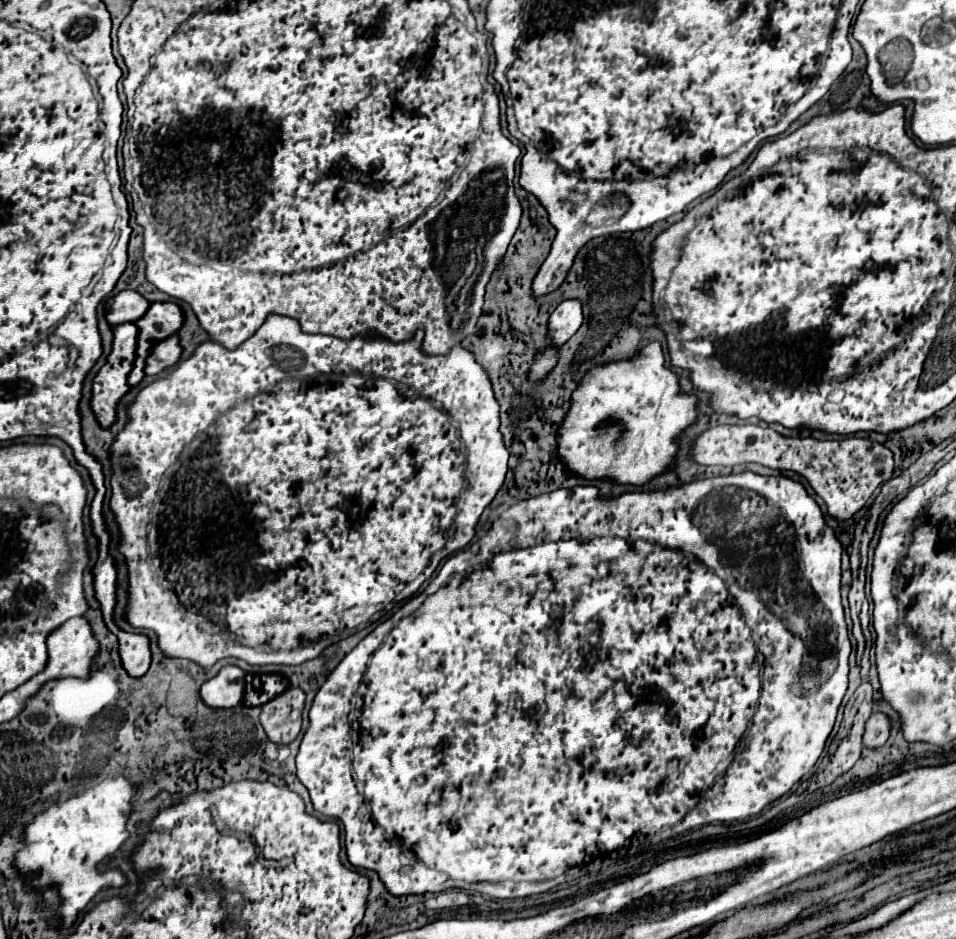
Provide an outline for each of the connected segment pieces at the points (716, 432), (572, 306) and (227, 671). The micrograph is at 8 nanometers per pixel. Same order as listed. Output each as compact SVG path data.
M716 425L706 429L694 443L694 459L700 465L738 465L760 463L770 469L788 469L802 475L812 489L824 499L828 515L838 521L848 521L858 513L872 493L892 477L892 451L870 439L818 441L812 437L782 437L770 427L760 425Z
M578 299L562 301L548 321L548 341L556 341L562 347L580 329L582 321L582 303Z
M228 665L220 673L202 685L202 701L214 709L232 709L244 699L244 671L240 667Z

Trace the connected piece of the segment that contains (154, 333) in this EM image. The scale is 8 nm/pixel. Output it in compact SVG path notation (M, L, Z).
M150 303L144 317L136 321L138 327L138 345L136 345L136 359L132 371L128 373L128 385L134 387L144 377L144 357L148 357L148 349L152 345L172 333L178 333L182 327L184 317L176 303Z

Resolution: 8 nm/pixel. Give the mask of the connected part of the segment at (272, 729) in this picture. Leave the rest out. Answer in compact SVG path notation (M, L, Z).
M286 689L280 697L262 705L260 723L272 743L288 745L296 739L302 727L302 709L304 709L304 691Z

